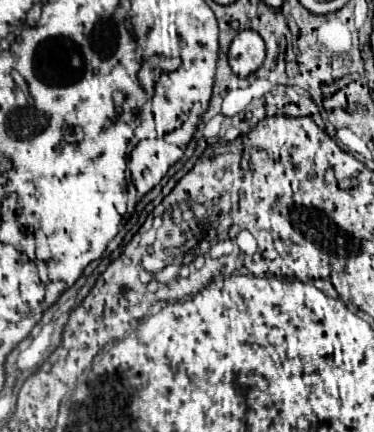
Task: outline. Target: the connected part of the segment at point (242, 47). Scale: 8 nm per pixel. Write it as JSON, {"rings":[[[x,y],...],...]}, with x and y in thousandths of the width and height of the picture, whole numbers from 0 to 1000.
{"rings":[[[650,69],[628,83],[612,111],[612,153],[639,181],[660,181],[687,167],[709,139],[703,88],[676,69]]]}

